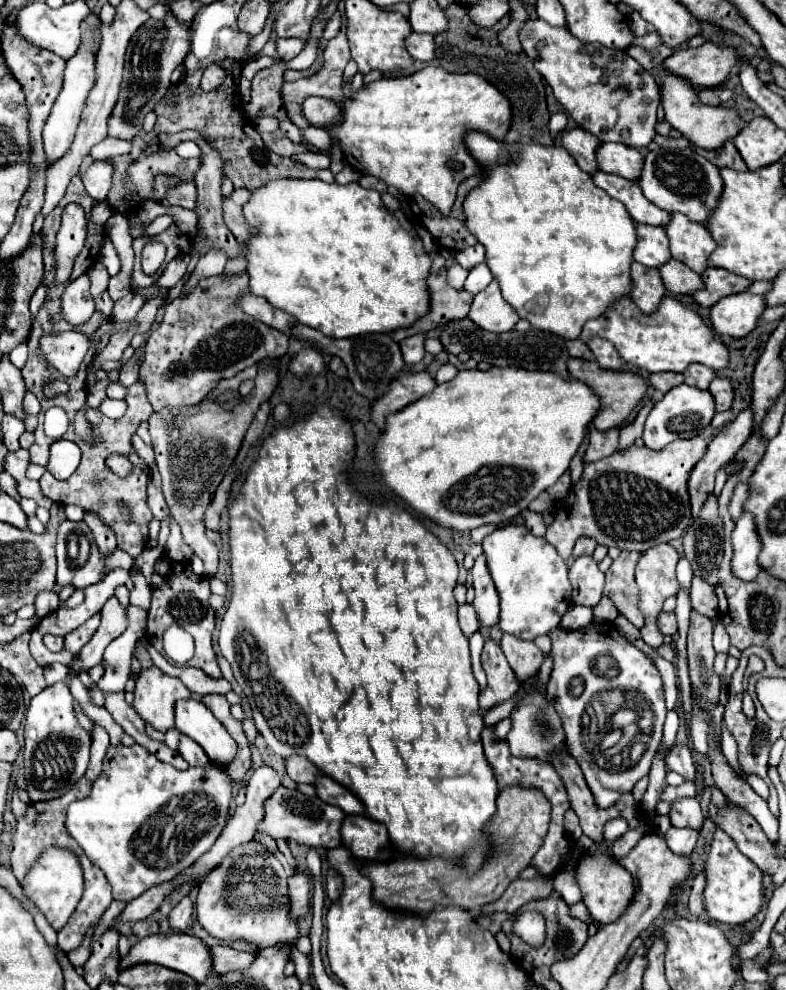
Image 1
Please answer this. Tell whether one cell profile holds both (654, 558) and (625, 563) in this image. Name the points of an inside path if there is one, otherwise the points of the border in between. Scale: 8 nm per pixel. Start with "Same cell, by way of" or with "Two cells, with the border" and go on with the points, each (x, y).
Two cells, with the border (640, 628), (643, 628), (644, 617), (638, 608), (635, 569), (642, 554)

